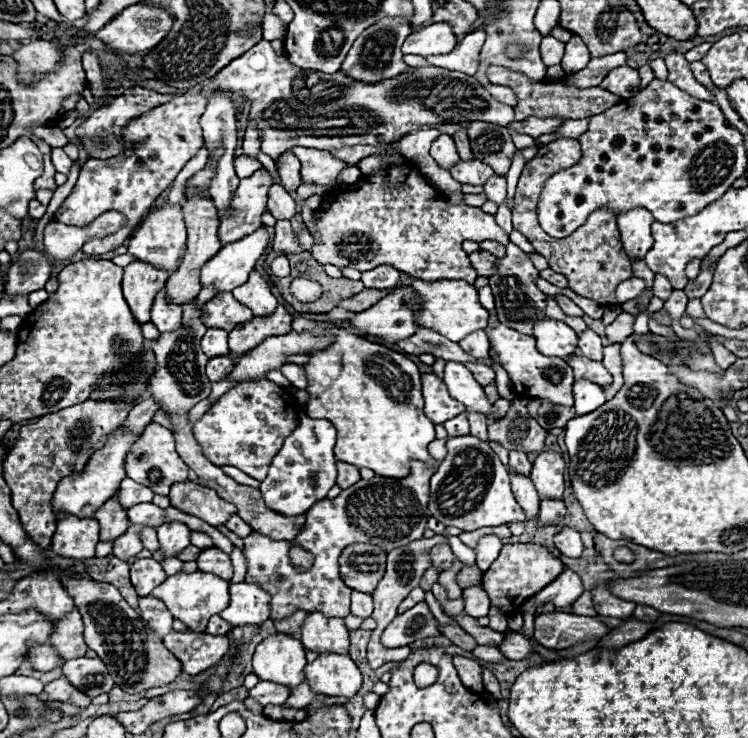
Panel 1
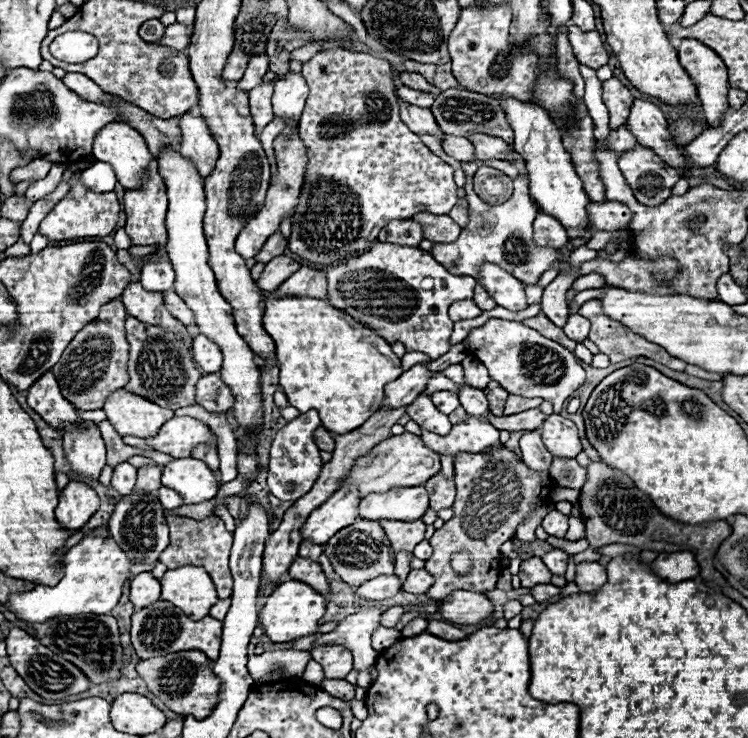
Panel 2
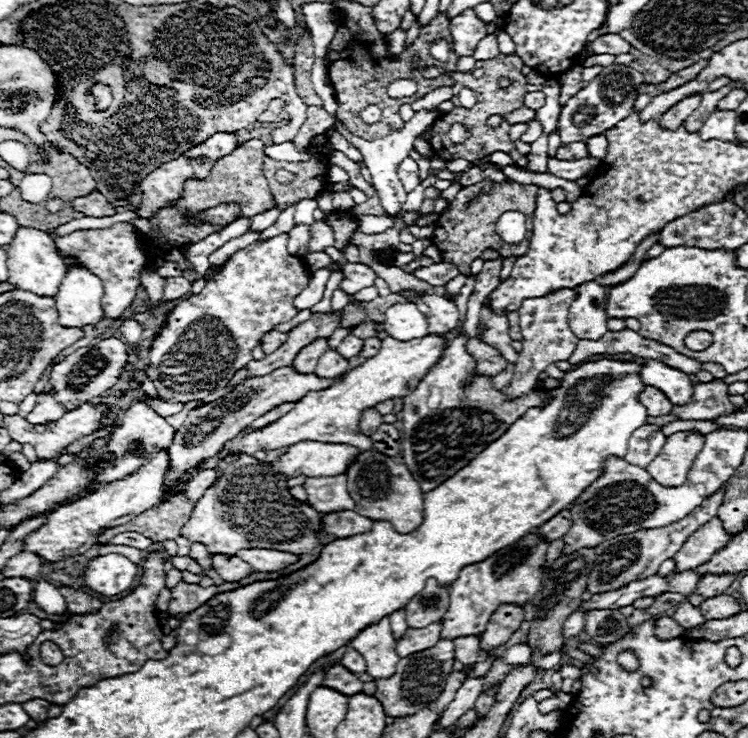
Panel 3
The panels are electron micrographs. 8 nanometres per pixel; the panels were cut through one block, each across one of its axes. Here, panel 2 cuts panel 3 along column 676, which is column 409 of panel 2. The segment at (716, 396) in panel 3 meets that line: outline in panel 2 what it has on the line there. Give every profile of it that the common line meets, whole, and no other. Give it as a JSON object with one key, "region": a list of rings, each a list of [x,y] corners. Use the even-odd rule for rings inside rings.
{"region":[[[420,394],[408,408],[406,408],[410,420],[414,420],[418,426],[422,428],[430,428],[432,432],[438,432],[442,436],[446,436],[452,428],[452,424],[448,422],[448,416],[438,412],[430,400],[430,396]]]}

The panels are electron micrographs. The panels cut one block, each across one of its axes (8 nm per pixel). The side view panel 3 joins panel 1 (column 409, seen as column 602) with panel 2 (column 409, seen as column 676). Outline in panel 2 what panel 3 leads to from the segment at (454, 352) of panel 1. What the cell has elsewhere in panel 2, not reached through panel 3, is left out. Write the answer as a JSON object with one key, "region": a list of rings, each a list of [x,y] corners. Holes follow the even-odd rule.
{"region":[[[406,352],[400,360],[402,360],[402,368],[404,368],[404,370],[410,370],[412,366],[416,366],[416,364],[420,364],[420,362],[428,362],[428,358],[426,358],[424,354],[420,354],[420,352],[418,352],[418,354],[416,354],[416,352]]]}

